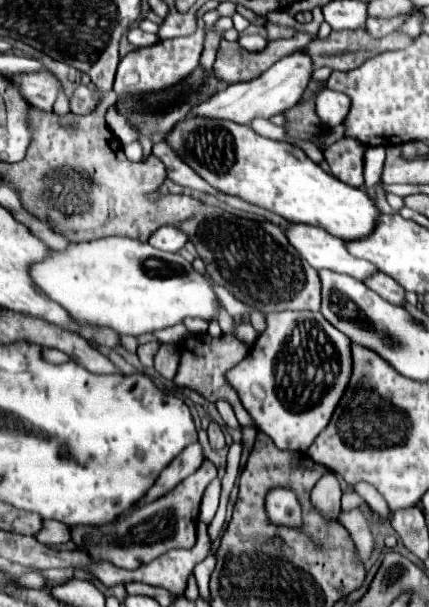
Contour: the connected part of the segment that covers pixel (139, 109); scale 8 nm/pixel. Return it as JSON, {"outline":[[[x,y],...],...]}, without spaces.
{"outline":[[[197,66],[187,78],[183,78],[181,82],[165,88],[165,90],[159,90],[159,92],[147,92],[147,94],[139,94],[139,96],[131,96],[131,94],[121,94],[121,98],[113,104],[115,110],[127,118],[127,122],[131,126],[135,126],[139,130],[139,142],[143,146],[143,150],[147,154],[151,154],[151,136],[157,134],[157,132],[165,132],[169,128],[175,126],[175,122],[179,122],[181,118],[185,118],[197,104],[209,100],[217,90],[225,88],[225,84],[215,76],[213,68],[203,68],[203,66]]]}

